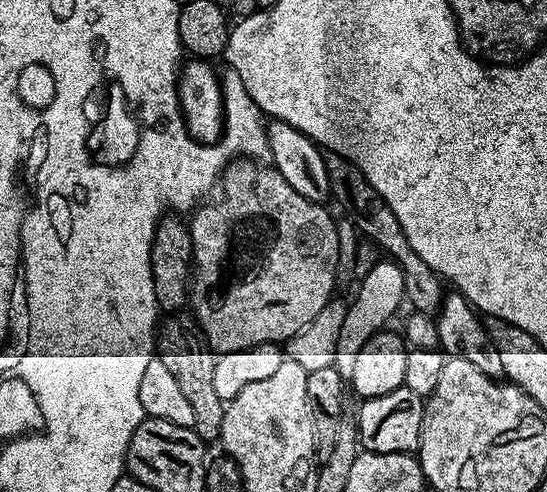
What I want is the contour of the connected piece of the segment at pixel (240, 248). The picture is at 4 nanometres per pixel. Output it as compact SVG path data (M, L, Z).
M237 158L235 162L228 163L222 175L224 186L224 199L221 202L209 201L196 207L191 215L192 222L188 226L188 234L192 237L192 267L190 270L190 310L194 315L195 325L202 335L205 343L217 355L226 352L238 352L255 346L269 344L284 344L288 339L295 338L301 330L312 323L314 316L326 308L328 302L333 301L332 289L336 286L336 276L340 269L339 264L339 234L336 231L337 219L328 215L328 206L319 202L306 200L306 196L298 196L286 180L271 165L261 164L250 158Z

